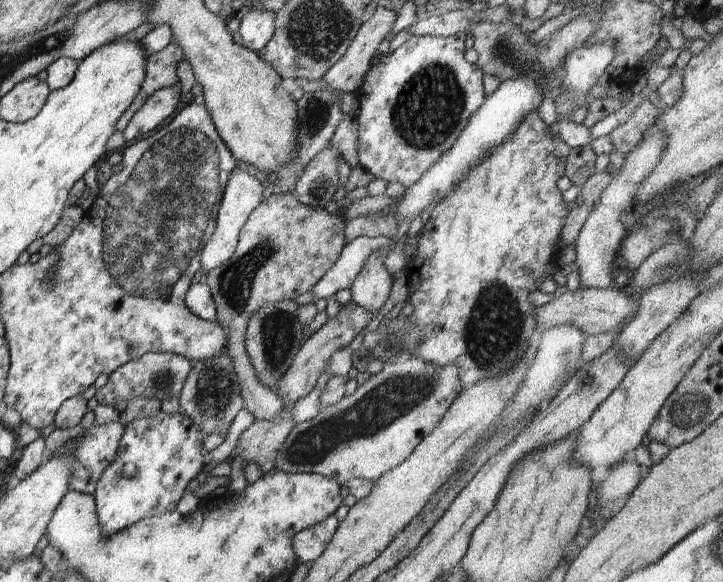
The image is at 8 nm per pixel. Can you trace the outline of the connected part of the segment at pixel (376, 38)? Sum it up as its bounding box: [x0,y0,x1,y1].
[321,5,395,94]

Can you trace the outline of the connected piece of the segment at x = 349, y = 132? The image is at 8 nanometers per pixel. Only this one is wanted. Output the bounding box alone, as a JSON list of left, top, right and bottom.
[329,115,361,169]

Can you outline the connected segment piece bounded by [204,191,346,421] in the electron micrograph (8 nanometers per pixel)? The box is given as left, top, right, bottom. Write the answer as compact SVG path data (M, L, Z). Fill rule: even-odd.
M275 191L269 198L263 199L248 217L246 224L240 231L238 246L234 254L221 265L207 272L204 278L215 302L216 322L225 329L229 337L225 346L232 359L236 376L239 378L240 392L245 404L244 408L250 411L258 421L267 421L279 417L284 404L274 390L262 386L249 356L246 354L245 336L248 321L265 304L274 304L288 299L292 301L300 295L310 293L314 285L340 258L345 244L345 220L334 209L309 207L299 201L294 193Z

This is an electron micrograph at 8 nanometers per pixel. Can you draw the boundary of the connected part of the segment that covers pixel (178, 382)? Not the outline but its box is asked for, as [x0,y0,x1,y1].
[94,353,191,407]

